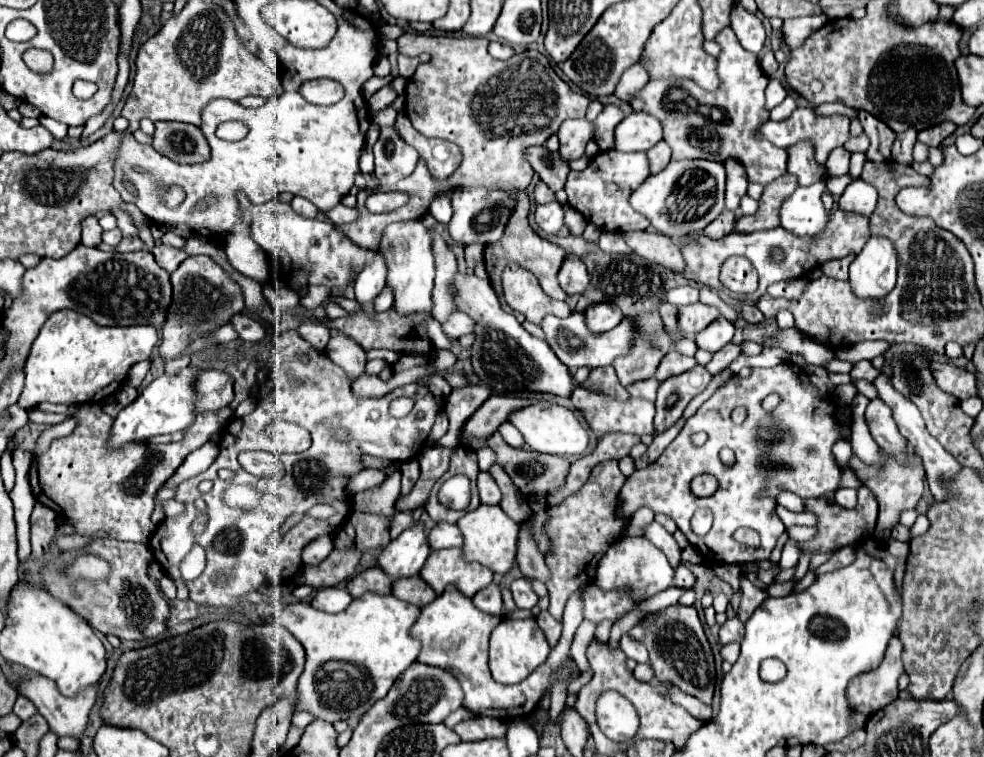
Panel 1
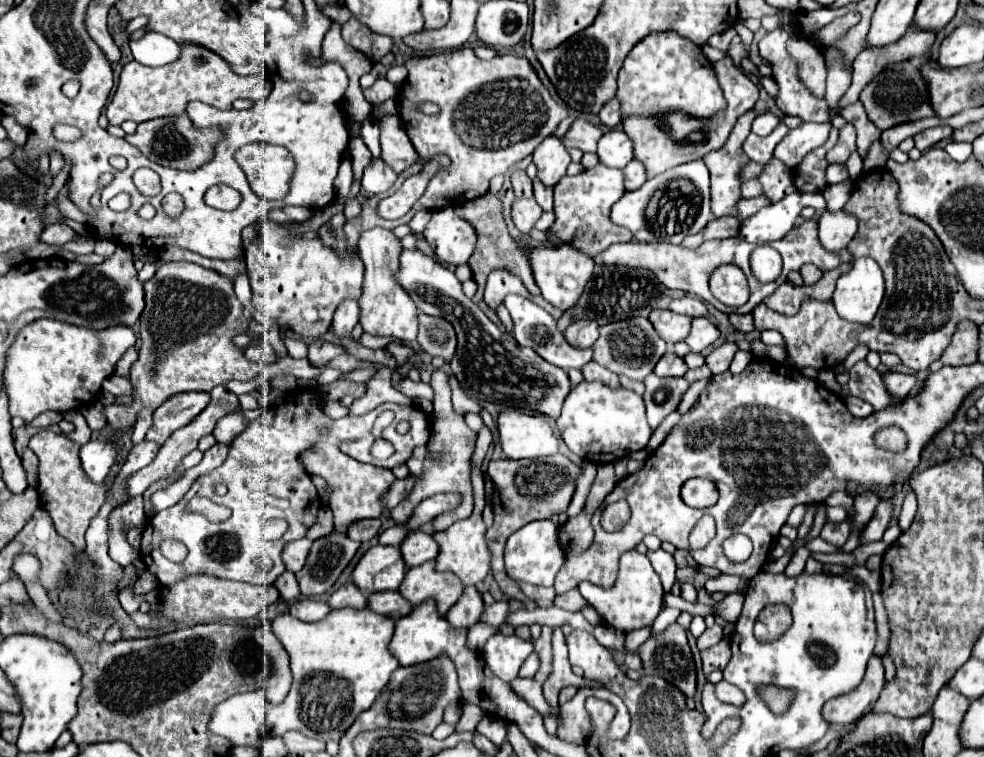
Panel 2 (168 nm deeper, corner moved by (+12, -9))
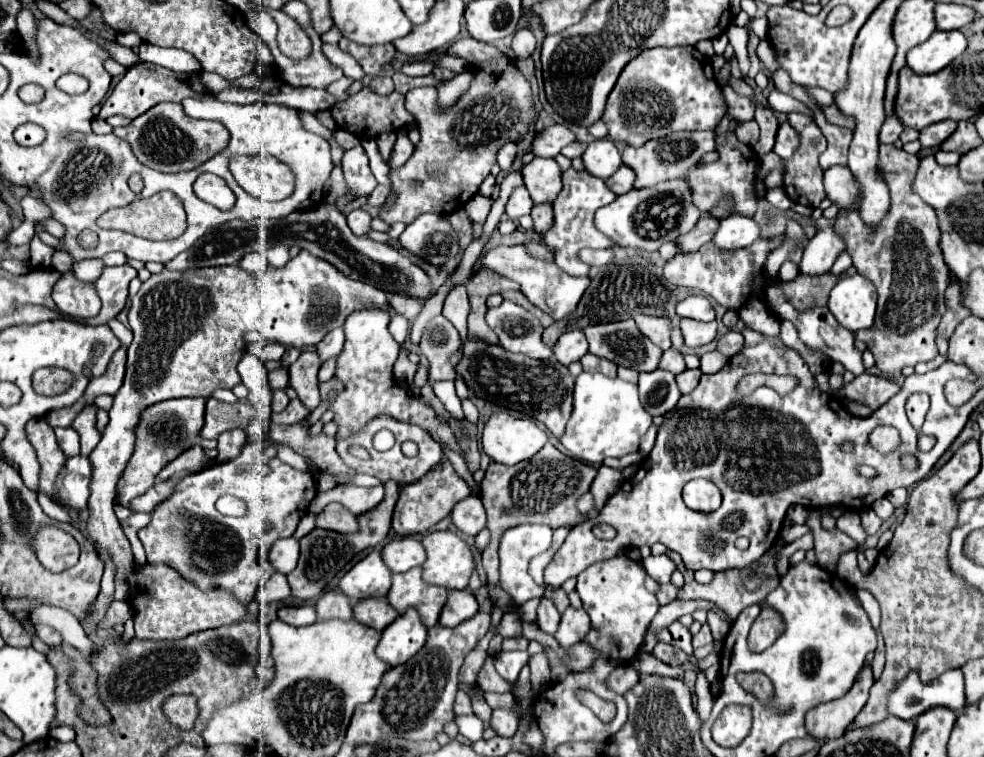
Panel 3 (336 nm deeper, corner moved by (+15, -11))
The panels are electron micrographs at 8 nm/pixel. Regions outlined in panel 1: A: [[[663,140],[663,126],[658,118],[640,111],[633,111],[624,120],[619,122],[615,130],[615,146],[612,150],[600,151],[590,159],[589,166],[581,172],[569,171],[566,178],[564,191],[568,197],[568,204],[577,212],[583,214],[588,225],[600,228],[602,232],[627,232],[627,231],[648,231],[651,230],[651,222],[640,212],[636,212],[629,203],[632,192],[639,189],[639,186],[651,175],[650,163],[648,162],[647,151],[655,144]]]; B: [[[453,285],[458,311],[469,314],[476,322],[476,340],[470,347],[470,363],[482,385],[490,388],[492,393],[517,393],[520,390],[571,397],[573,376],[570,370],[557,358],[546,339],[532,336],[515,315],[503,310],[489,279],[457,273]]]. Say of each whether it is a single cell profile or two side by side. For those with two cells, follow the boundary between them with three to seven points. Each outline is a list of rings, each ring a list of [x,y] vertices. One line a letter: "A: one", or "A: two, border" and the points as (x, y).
A: two, border (614, 149), (644, 151), (646, 153)
B: one

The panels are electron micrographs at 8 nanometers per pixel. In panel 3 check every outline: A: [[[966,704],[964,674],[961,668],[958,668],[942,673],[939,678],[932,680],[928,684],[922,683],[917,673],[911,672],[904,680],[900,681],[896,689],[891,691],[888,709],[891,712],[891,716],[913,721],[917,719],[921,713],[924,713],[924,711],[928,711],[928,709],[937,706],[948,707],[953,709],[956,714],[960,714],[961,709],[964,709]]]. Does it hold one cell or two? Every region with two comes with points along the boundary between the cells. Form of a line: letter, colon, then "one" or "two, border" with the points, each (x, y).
A: one

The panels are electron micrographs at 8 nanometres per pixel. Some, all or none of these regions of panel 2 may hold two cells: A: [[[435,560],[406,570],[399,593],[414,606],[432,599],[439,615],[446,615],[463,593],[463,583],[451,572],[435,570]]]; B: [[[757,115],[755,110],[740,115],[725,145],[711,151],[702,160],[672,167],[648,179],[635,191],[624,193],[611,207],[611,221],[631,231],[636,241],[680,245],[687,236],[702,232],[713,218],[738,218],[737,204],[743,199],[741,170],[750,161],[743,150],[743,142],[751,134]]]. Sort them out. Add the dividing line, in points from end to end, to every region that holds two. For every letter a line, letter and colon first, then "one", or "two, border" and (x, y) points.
A: one
B: two, border (702, 159), (709, 174), (709, 209), (714, 217)

